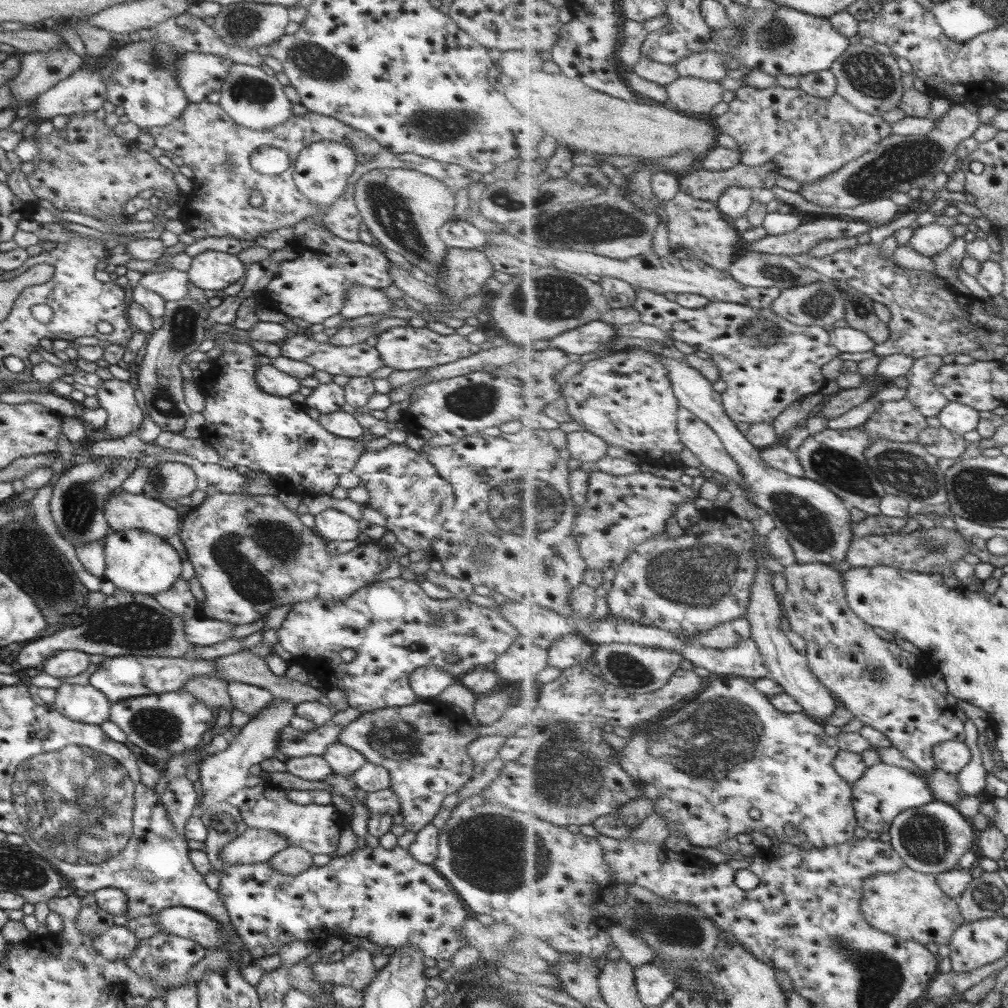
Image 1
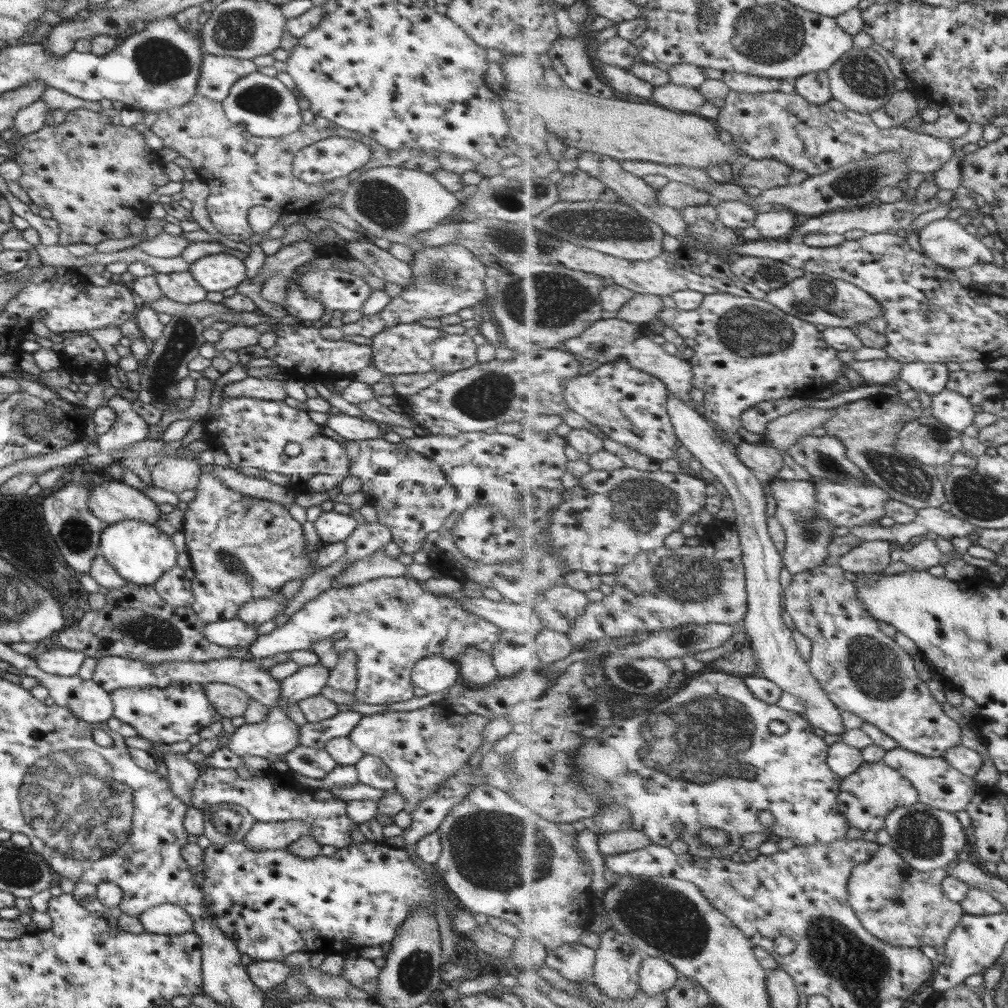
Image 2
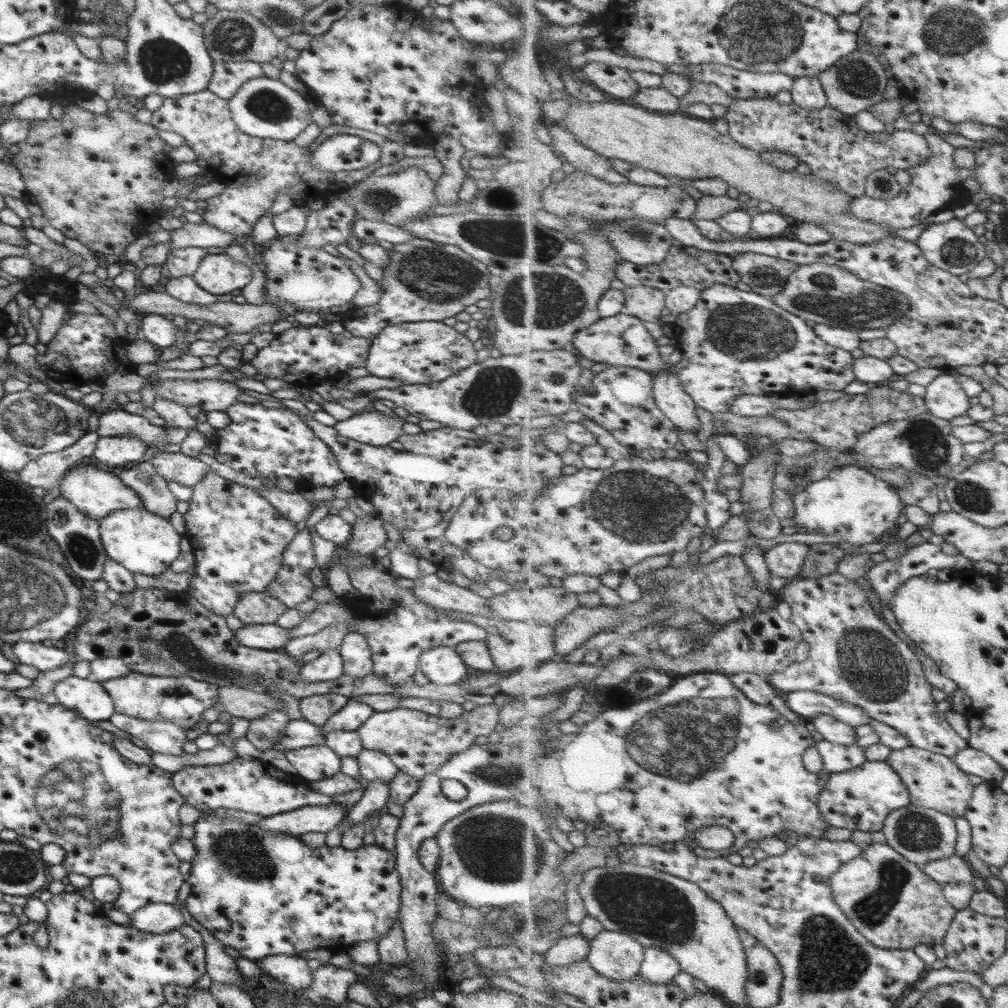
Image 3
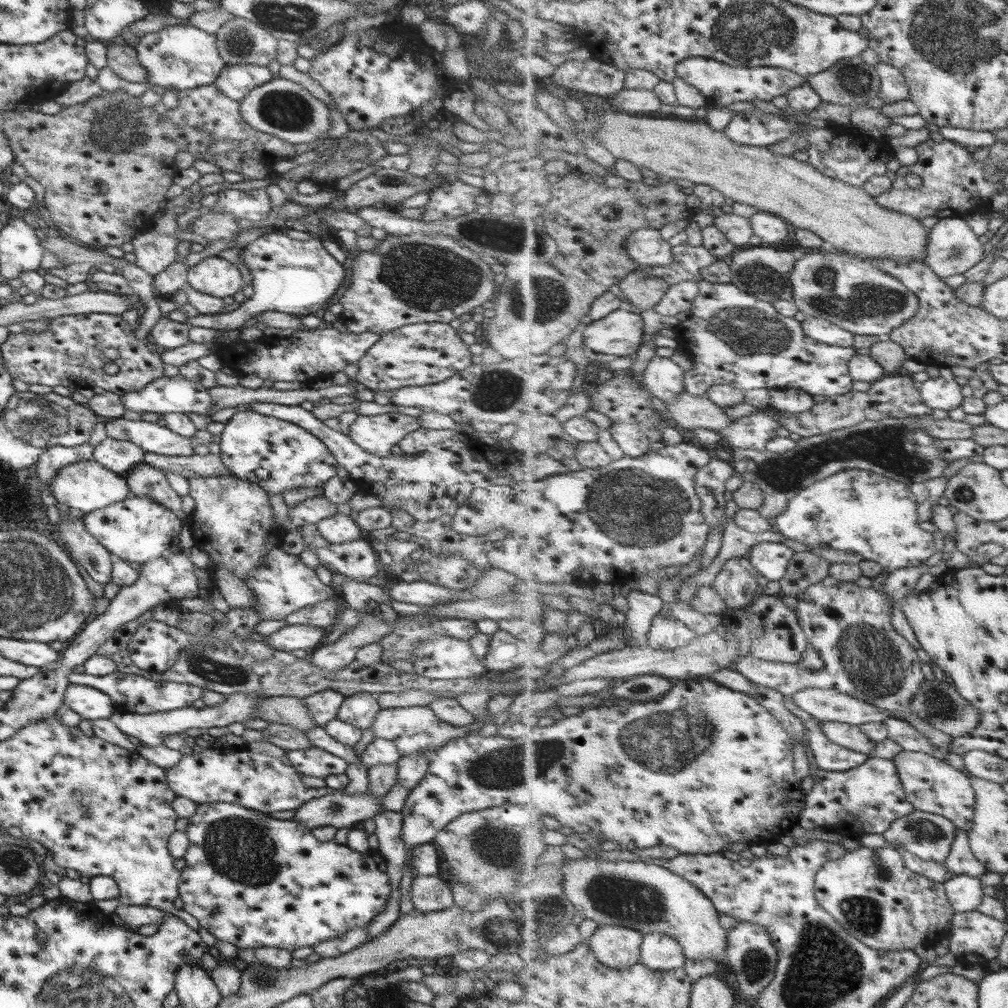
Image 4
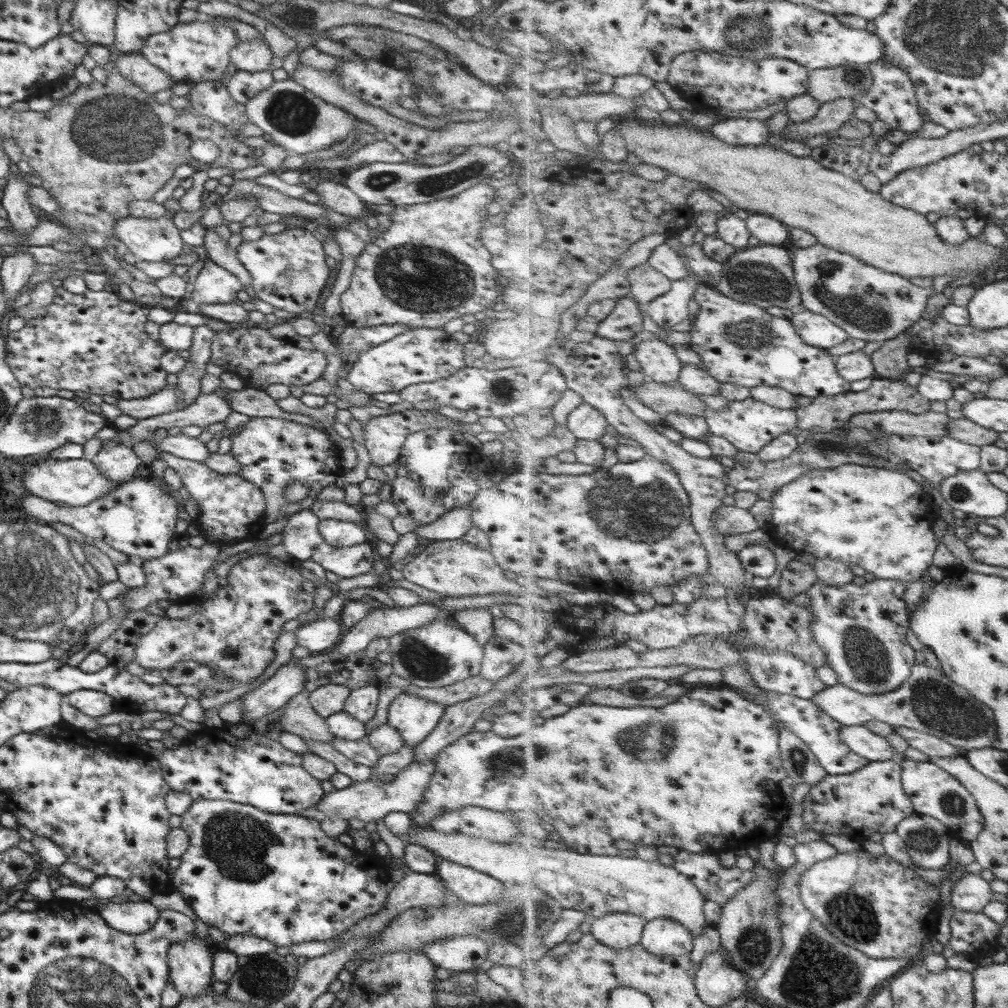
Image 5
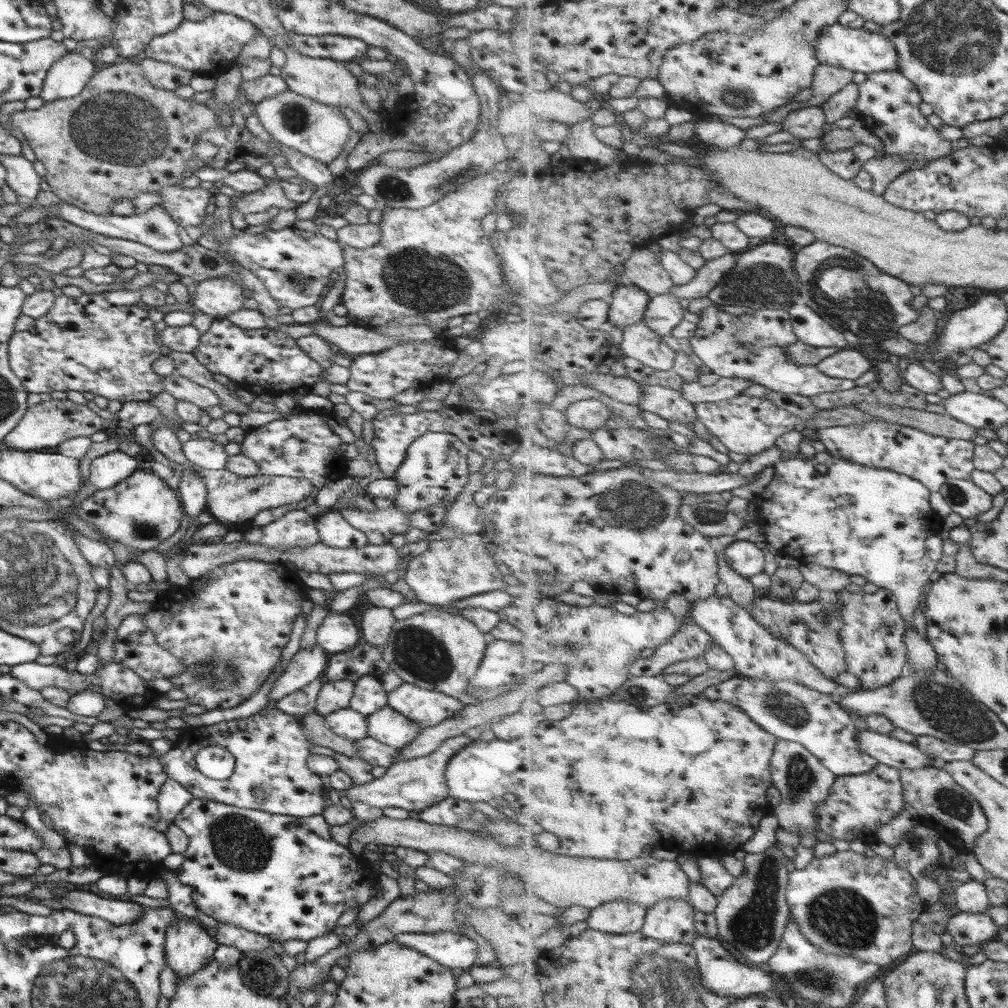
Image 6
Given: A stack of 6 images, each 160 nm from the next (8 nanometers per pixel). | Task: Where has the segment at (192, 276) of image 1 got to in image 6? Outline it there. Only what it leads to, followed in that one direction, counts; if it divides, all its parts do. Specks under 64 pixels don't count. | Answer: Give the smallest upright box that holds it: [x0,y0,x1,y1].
[190,277,244,319]

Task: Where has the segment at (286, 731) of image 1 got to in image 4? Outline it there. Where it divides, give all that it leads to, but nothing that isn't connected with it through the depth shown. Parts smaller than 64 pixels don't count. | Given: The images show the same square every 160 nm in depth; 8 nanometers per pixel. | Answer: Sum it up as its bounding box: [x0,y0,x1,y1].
[334,691,379,730]

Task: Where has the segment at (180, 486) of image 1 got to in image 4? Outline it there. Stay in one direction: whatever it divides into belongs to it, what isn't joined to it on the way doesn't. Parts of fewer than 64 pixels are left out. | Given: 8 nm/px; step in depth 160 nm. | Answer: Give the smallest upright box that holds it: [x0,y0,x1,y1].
[142,452,227,478]

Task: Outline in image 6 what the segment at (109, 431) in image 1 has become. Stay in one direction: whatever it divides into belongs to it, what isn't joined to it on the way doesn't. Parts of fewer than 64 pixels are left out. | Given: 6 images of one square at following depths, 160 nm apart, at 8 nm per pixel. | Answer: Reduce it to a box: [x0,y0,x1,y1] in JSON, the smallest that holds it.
[88,449,138,490]

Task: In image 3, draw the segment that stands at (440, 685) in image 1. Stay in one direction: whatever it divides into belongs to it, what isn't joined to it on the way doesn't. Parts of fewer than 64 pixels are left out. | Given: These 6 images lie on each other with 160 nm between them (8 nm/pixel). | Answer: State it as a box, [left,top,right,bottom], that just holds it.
[417,645,470,685]

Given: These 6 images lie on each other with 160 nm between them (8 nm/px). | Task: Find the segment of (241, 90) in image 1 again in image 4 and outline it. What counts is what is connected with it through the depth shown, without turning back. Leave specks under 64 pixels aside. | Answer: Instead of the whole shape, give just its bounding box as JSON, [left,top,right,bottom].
[239,78,331,145]

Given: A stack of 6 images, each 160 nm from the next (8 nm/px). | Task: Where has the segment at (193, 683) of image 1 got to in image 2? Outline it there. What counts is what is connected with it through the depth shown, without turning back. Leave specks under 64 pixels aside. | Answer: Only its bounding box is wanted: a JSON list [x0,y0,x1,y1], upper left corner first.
[200,683,248,717]

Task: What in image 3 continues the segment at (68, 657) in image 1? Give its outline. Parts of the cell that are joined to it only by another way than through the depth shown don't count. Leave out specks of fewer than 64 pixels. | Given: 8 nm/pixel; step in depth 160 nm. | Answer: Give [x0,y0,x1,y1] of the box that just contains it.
[12,641,70,674]

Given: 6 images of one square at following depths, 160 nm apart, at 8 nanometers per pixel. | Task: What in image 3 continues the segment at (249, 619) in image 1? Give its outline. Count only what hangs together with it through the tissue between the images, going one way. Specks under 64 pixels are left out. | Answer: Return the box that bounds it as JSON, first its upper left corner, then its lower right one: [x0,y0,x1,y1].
[182,470,296,617]

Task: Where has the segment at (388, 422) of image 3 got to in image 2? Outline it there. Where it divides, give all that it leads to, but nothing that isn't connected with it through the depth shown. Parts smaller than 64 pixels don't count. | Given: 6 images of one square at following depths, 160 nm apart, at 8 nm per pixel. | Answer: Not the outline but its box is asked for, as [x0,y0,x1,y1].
[323,413,384,441]

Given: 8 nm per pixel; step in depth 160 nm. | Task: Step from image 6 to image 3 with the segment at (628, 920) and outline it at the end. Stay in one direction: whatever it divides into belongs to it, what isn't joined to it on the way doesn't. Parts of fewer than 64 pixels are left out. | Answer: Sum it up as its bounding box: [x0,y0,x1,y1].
[587,928,646,982]

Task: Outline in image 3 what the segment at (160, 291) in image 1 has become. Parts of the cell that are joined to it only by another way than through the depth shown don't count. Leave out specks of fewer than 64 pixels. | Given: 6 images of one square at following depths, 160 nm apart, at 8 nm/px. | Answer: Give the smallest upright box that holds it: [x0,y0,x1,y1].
[164,275,217,306]

